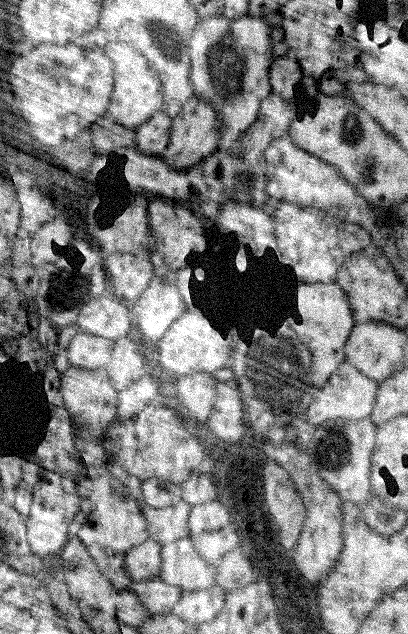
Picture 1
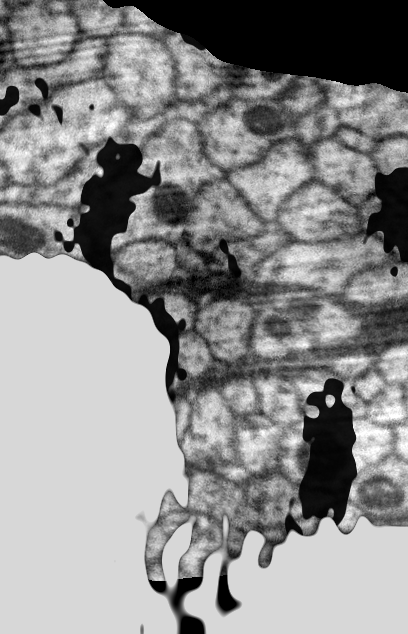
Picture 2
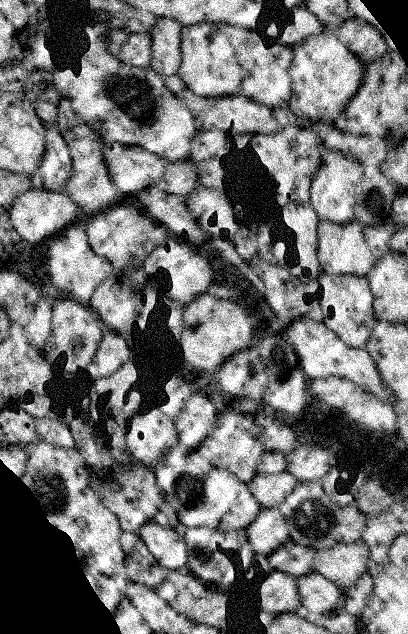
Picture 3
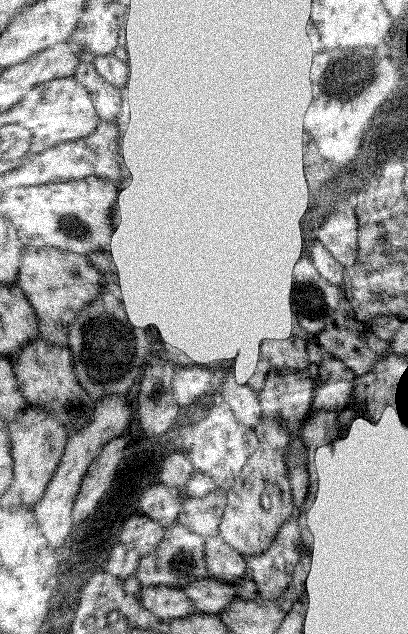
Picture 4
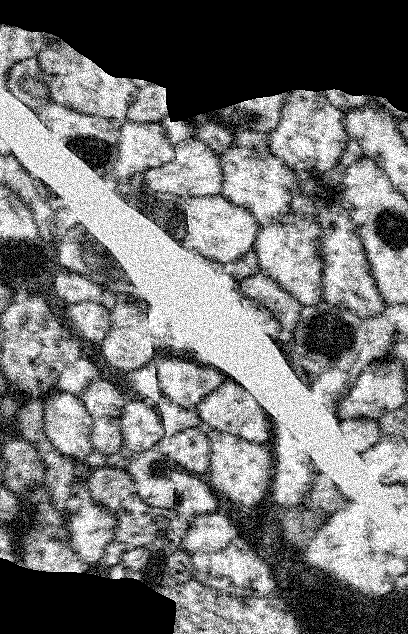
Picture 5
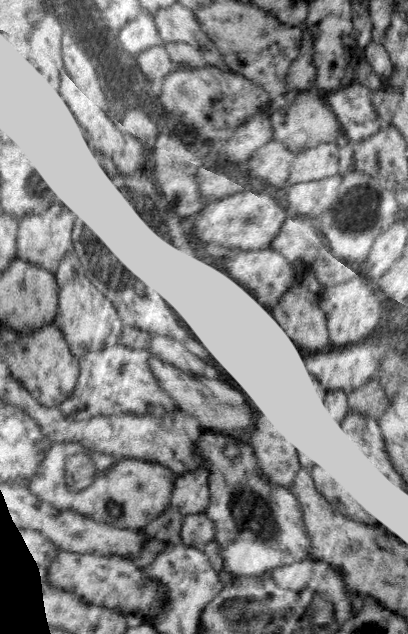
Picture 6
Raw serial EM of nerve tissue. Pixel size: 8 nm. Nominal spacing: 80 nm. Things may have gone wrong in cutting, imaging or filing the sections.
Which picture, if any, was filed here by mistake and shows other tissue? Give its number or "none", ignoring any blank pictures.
none

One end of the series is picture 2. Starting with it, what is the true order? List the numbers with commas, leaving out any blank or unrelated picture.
2, 3, 4, 6, 1, 5

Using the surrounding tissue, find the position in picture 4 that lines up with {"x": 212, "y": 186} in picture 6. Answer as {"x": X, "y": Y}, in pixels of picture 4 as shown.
{"x": 179, "y": 376}

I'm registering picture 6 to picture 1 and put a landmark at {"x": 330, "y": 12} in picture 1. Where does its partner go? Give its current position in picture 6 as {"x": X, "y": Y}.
{"x": 167, "y": 601}

